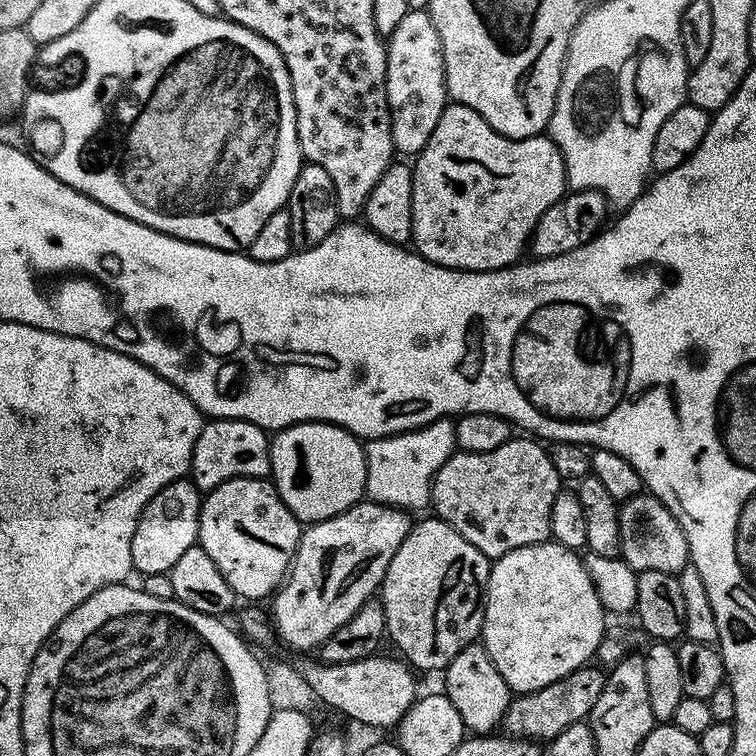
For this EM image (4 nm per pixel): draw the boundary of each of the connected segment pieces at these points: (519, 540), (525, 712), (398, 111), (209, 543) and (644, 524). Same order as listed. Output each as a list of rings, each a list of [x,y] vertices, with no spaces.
[[[513,438],[506,442],[506,446],[498,446],[498,450],[490,450],[486,454],[457,450],[432,478],[430,504],[436,507],[435,515],[454,526],[466,542],[478,546],[478,550],[489,558],[504,556],[522,546],[543,544],[550,537],[550,506],[554,506],[554,498],[560,493],[562,481],[554,470],[554,462],[550,462],[548,448],[535,439],[524,439],[528,440]]]
[[[589,662],[583,668],[542,686],[542,690],[521,692],[510,702],[502,721],[502,728],[507,735],[523,736],[525,740],[551,742],[566,726],[587,721],[591,717],[598,698],[602,698],[602,686],[606,679],[605,669]]]
[[[410,10],[398,30],[386,40],[386,71],[382,82],[388,91],[388,106],[392,110],[392,147],[397,153],[415,157],[430,142],[438,118],[446,103],[444,87],[444,51],[431,15],[424,10]]]
[[[249,476],[238,478],[234,482],[222,482],[213,492],[203,497],[200,506],[200,539],[199,547],[210,554],[212,561],[222,570],[222,578],[230,582],[237,597],[248,599],[248,602],[260,602],[260,599],[271,597],[284,583],[302,531],[301,521],[280,501],[276,485],[267,479],[255,480]]]
[[[641,494],[620,504],[618,538],[620,559],[627,562],[638,574],[646,570],[662,570],[678,574],[689,567],[686,534],[682,534],[678,518],[674,518],[674,514],[670,514],[665,504],[654,495]]]

